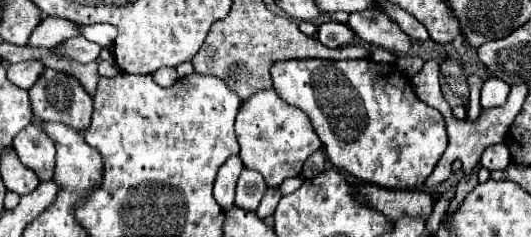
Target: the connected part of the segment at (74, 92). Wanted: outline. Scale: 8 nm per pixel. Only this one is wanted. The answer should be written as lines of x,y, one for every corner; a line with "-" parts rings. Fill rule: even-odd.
46,69
44,77
28,91
32,101
34,119
46,121
46,123
64,123
68,127
74,127
78,131
84,131
90,125
92,119
92,97
84,91
84,87
70,75

